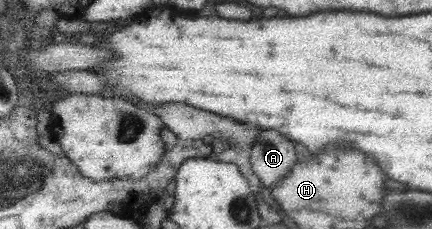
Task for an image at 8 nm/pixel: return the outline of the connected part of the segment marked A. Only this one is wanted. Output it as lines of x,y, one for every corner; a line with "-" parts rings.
275,130
262,131
257,144
251,148
250,162
263,186
273,189
298,163
295,144

